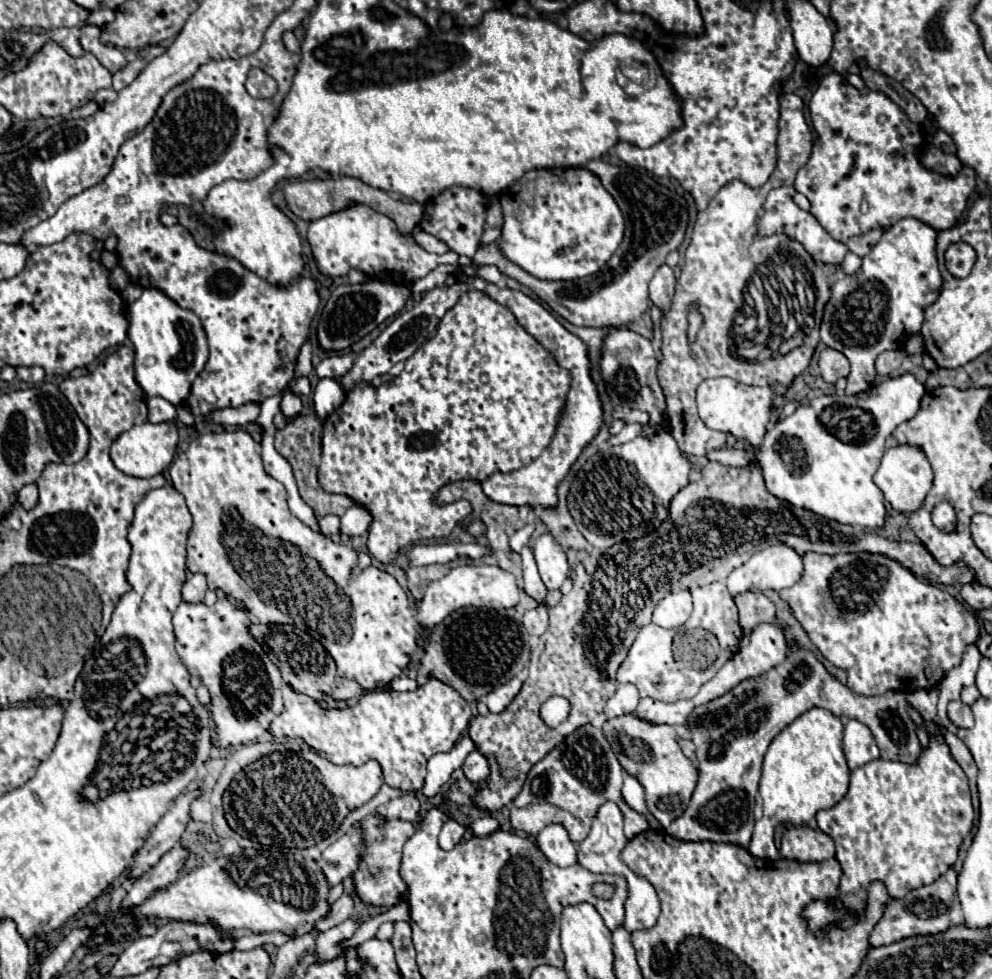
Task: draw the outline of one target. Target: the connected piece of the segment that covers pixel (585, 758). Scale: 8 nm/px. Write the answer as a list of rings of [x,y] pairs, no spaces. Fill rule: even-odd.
[[[585,724],[577,728],[573,734],[569,734],[559,746],[555,746],[543,760],[539,760],[527,774],[527,780],[519,792],[519,796],[509,804],[511,812],[511,824],[515,830],[523,830],[529,836],[537,836],[539,830],[543,830],[547,824],[561,824],[565,826],[569,838],[573,842],[585,840],[589,834],[591,822],[595,818],[597,806],[601,802],[613,800],[623,816],[625,816],[625,836],[633,838],[649,828],[647,816],[635,812],[629,808],[621,796],[621,784],[623,784],[623,768],[611,750],[605,734],[601,728],[595,728],[591,724]],[[531,806],[555,806],[567,814],[571,814],[575,820],[565,820],[565,816],[559,814],[531,814]]]

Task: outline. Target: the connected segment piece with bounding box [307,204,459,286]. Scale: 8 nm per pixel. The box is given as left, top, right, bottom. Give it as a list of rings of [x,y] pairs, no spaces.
[[[351,204],[339,212],[331,212],[319,220],[313,220],[309,224],[307,238],[319,270],[327,276],[345,276],[351,268],[357,268],[367,276],[375,276],[383,282],[411,286],[439,264],[459,265],[459,255],[454,251],[437,255],[423,250],[415,242],[413,234],[401,234],[391,218],[375,212],[365,204]]]

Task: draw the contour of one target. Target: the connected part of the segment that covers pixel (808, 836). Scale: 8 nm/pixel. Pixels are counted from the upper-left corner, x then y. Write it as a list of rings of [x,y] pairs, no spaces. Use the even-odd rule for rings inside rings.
[[[793,826],[781,832],[781,848],[783,858],[791,858],[797,862],[821,862],[835,856],[833,838],[821,830],[813,830],[809,826]]]

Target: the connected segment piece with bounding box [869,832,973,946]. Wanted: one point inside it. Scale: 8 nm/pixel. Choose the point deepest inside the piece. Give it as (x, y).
(925, 910)

